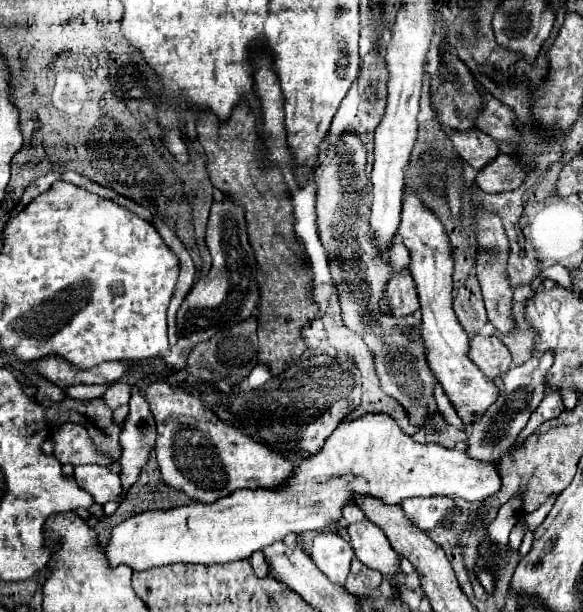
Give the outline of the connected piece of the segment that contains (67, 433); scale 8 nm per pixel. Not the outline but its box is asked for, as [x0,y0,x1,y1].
[52,424,112,466]

